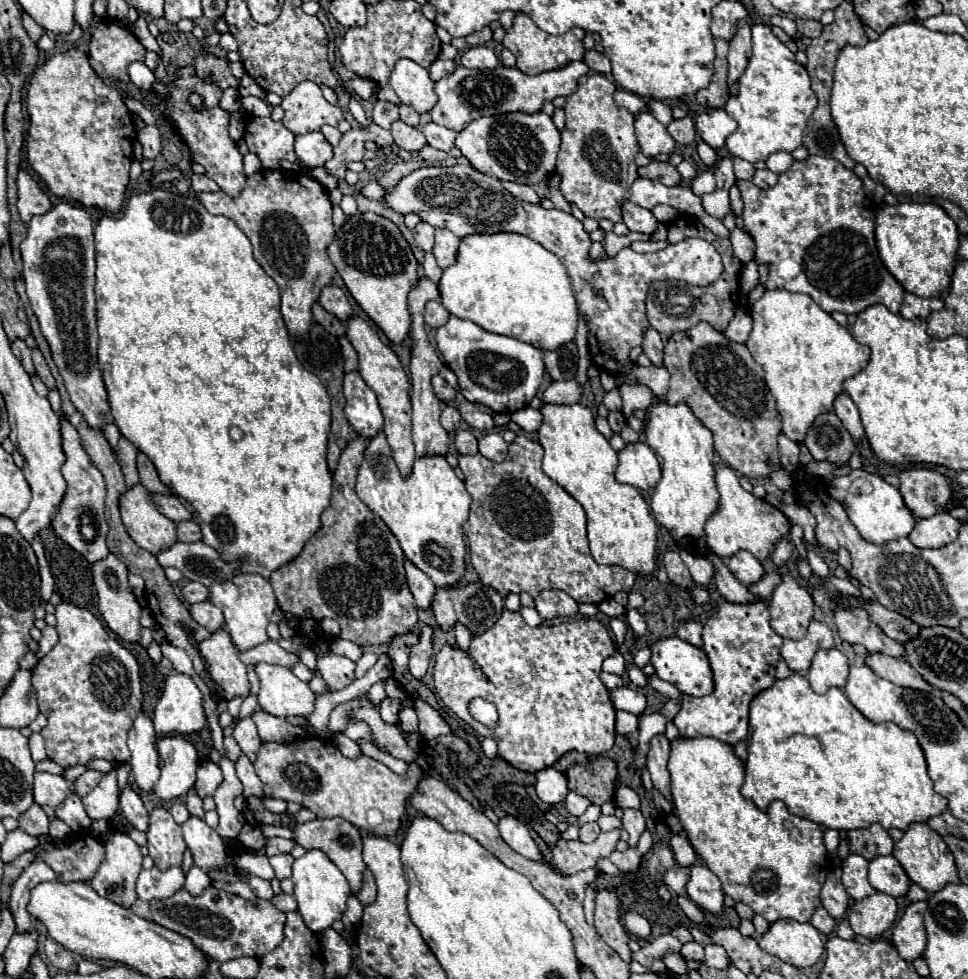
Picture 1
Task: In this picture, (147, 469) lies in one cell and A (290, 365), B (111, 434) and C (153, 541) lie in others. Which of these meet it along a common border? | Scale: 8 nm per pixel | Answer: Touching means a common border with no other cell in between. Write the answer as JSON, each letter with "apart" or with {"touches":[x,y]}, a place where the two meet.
{"A":{"touches":[156,470]},"B":"apart","C":{"touches":[145,487]}}

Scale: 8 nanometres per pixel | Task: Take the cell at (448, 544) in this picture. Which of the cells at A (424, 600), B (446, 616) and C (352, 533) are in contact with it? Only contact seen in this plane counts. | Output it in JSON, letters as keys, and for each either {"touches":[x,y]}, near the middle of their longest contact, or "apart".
{"A":{"touches":[421,570]},"B":{"touches":[449,584]},"C":{"touches":[370,508]}}

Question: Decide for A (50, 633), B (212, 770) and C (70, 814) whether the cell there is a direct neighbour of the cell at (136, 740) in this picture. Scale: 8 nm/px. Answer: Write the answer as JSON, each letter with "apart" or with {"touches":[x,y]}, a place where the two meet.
{"A":"apart","B":"apart","C":"apart"}

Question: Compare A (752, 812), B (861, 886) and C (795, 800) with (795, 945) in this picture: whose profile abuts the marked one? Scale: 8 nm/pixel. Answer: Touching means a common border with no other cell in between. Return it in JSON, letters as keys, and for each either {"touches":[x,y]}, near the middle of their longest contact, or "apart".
{"A":{"touches":[790,918]},"B":"apart","C":"apart"}

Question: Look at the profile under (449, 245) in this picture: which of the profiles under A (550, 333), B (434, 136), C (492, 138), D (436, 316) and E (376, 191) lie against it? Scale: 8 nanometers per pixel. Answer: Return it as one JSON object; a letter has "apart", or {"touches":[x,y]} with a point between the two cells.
{"A":{"touches":[455,255]},"B":"apart","C":"apart","D":"apart","E":"apart"}

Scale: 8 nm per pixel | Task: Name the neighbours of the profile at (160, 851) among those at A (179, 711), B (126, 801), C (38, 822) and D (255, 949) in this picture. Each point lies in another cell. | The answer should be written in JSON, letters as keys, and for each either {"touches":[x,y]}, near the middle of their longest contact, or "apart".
{"A":"apart","B":{"touches":[148,822]},"C":"apart","D":"apart"}

